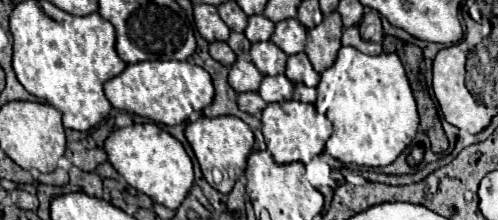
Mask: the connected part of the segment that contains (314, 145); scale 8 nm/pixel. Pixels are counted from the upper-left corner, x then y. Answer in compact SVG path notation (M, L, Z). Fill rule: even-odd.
M298 100L272 102L262 112L262 134L268 146L268 152L274 156L278 164L302 162L308 164L314 156L324 150L328 136L332 134L332 124L320 112L316 112L314 104L304 104Z

